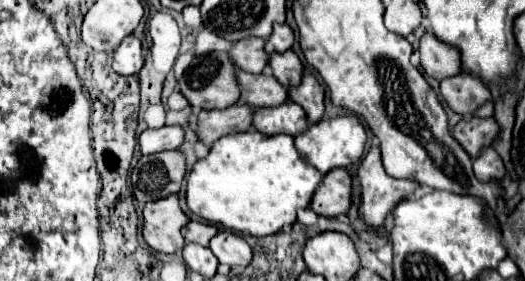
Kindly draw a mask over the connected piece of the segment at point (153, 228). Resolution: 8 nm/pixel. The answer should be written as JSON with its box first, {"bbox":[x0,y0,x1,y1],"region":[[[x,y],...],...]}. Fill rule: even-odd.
{"bbox":[143,194,189,254],"region":[[[171,194],[167,198],[147,202],[143,208],[145,224],[143,238],[155,252],[179,254],[185,246],[181,228],[189,222],[187,214],[179,206],[179,196]]]}

